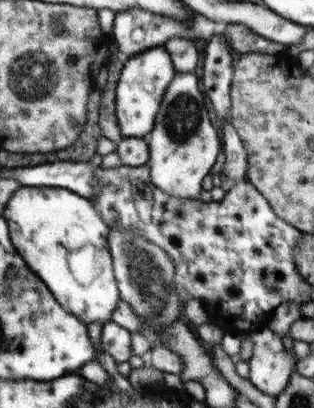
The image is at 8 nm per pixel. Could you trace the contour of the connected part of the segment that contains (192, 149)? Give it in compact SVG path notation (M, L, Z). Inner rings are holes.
M177 72L174 80L169 84L167 91L164 93L160 110L156 115L156 120L150 133L149 166L150 180L152 184L159 188L160 191L178 198L200 198L202 192L202 180L209 174L210 169L216 162L216 156L220 154L220 138L216 128L212 125L208 117L208 111L204 105L202 92L198 87L198 76L195 72Z

